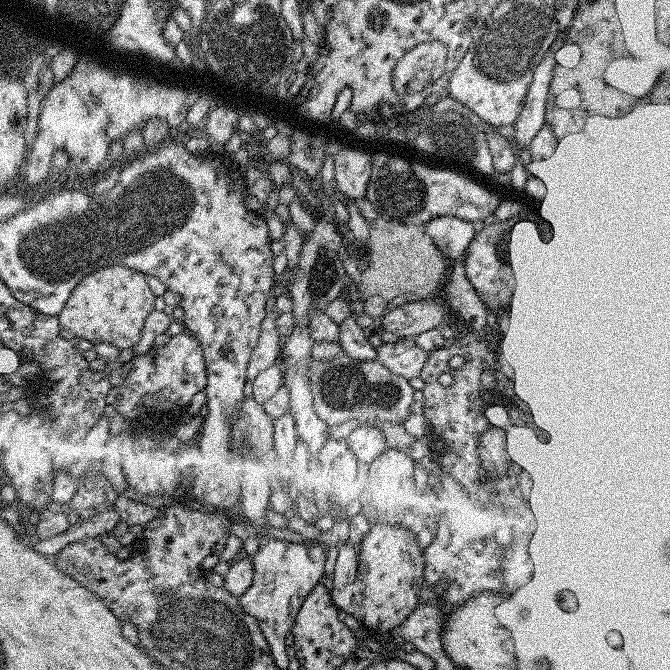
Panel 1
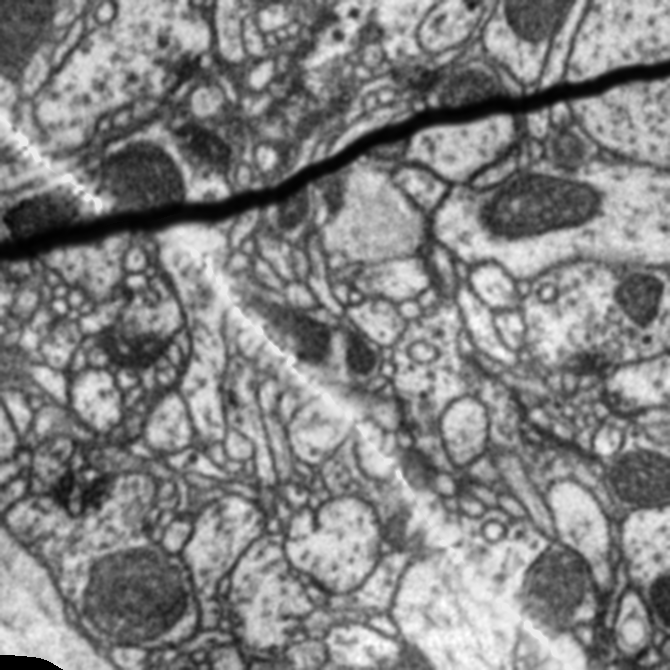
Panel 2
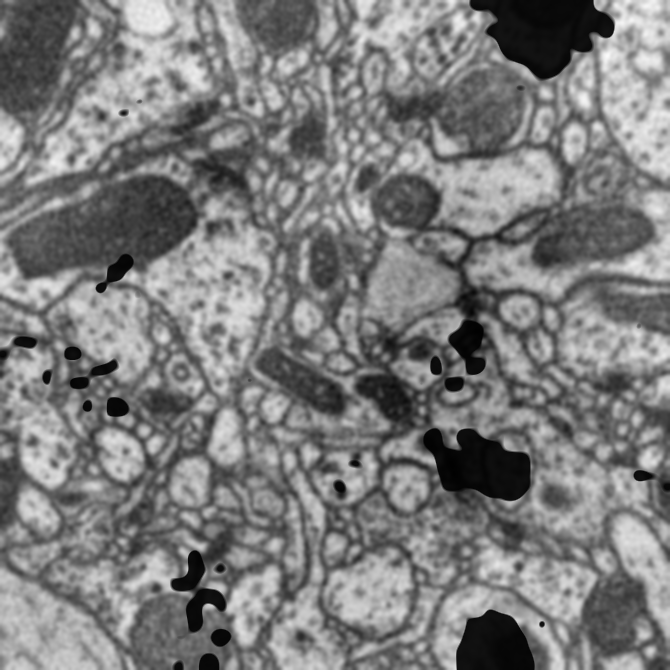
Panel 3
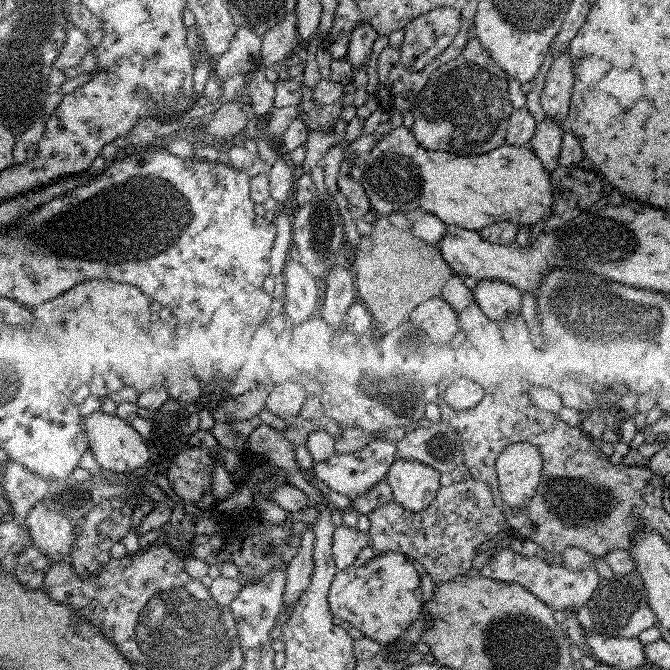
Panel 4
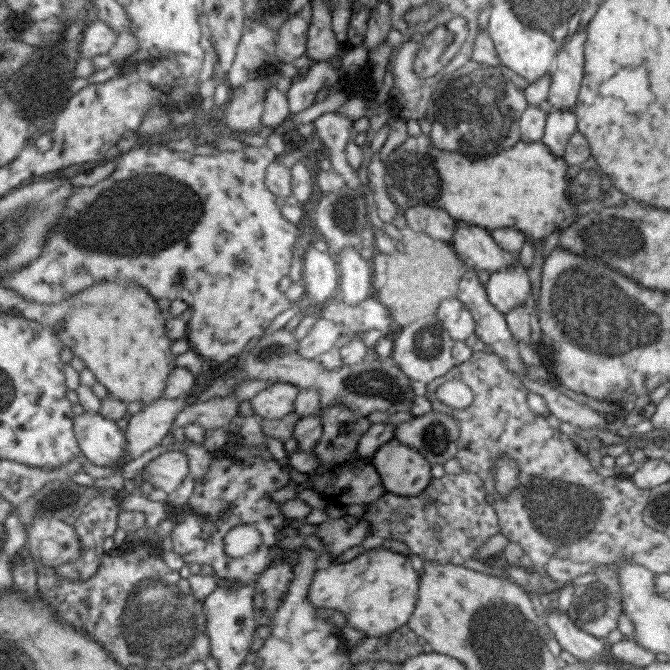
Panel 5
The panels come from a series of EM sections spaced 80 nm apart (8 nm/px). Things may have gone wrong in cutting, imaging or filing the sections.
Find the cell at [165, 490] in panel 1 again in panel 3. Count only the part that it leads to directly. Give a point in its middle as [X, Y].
[122, 455]

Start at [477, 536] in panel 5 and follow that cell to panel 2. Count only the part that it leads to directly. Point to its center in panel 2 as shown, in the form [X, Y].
[341, 475]

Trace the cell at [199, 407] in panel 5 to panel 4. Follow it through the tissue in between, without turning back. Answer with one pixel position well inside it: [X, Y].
[245, 408]

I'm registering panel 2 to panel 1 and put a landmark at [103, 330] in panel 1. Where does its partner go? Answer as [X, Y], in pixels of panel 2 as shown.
[74, 260]

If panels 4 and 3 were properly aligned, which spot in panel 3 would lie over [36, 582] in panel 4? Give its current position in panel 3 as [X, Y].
[31, 581]

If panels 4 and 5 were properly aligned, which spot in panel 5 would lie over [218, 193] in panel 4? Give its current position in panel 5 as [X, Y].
[234, 189]

